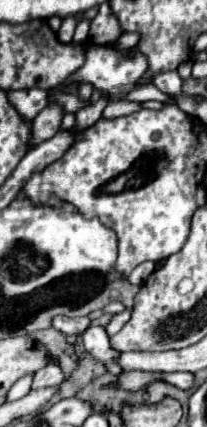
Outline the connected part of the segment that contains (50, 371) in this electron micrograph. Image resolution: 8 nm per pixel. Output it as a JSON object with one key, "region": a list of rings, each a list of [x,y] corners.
{"region":[[[48,364],[36,372],[32,388],[36,390],[36,388],[46,388],[46,386],[60,386],[64,380],[66,380],[66,376],[64,376],[62,366],[60,364]]]}

